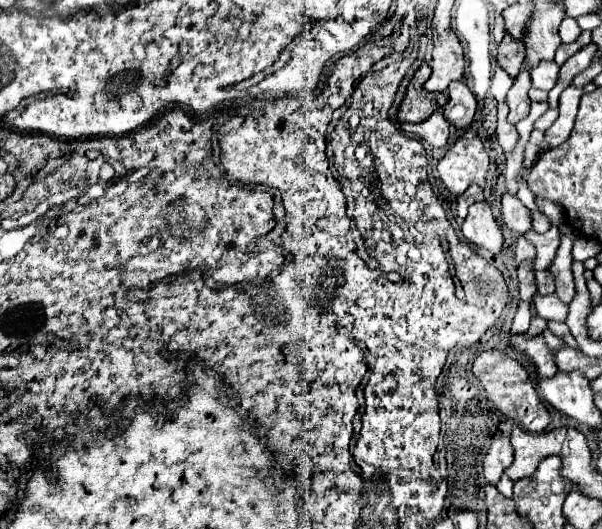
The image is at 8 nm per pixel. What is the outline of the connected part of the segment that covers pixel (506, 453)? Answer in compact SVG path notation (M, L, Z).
M501 437L497 441L493 441L493 445L489 447L489 453L485 455L483 461L483 471L485 471L485 479L489 485L497 485L503 471L511 465L513 461L513 447L509 443L507 437Z

